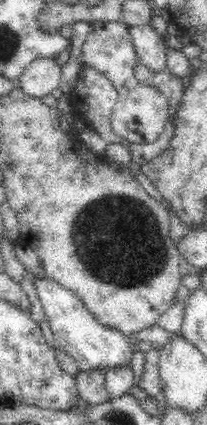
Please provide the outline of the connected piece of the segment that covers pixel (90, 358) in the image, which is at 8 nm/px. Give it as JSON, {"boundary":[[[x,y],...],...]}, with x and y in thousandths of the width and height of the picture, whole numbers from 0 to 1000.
{"boundary":[[[130,640],[184,689],[222,760],[256,784],[275,819],[324,828],[372,854],[391,873],[444,866],[512,866],[546,873],[580,856],[628,856],[652,816],[604,786],[483,762],[464,746],[396,715],[396,708],[324,678],[295,675],[266,659],[164,649]]]}

